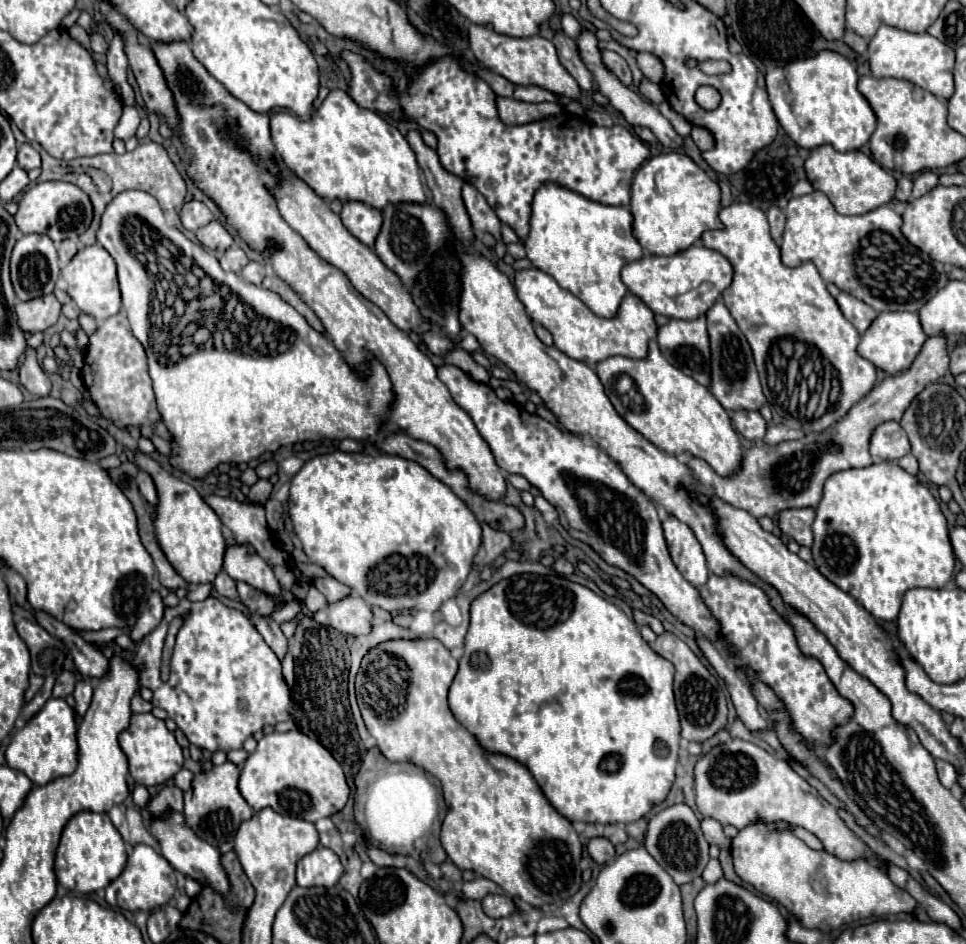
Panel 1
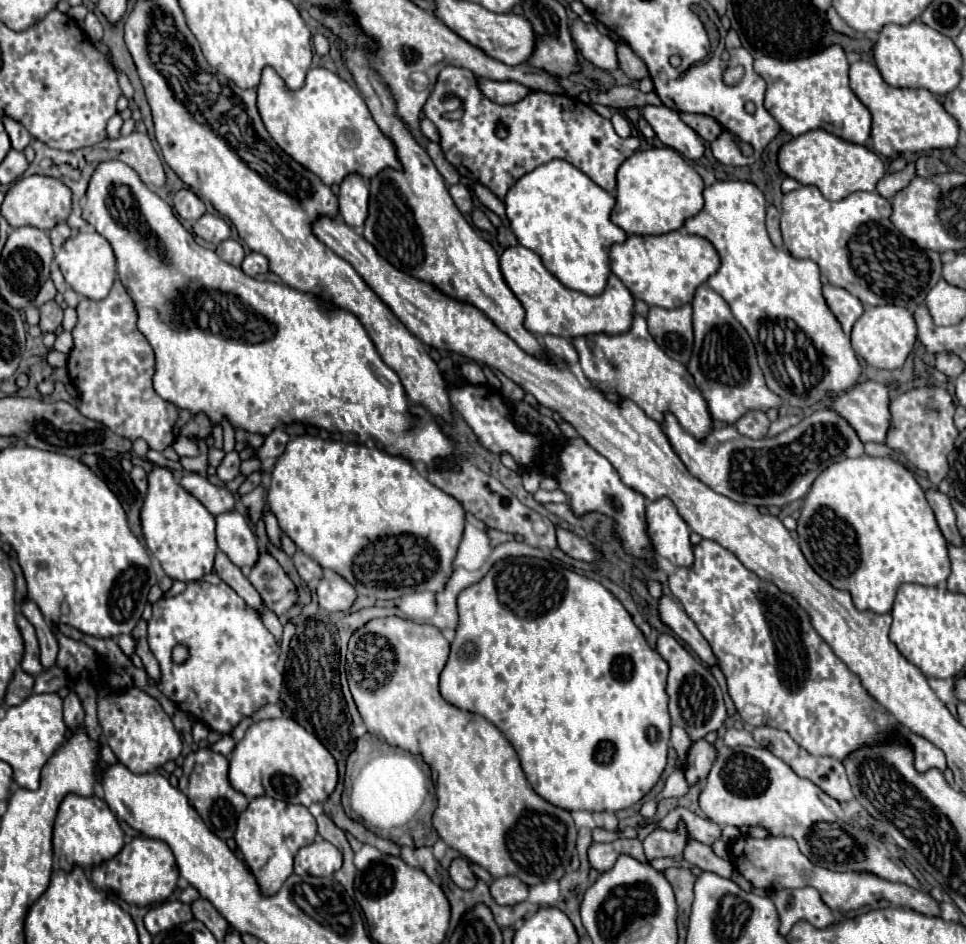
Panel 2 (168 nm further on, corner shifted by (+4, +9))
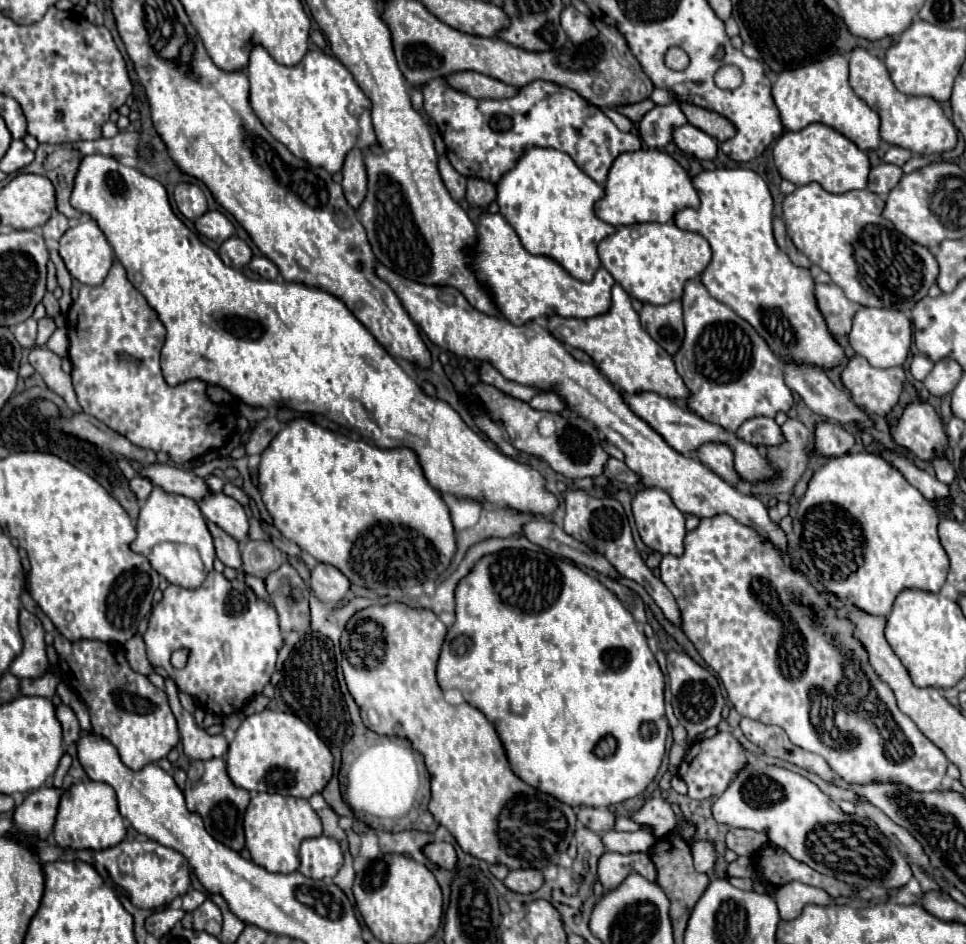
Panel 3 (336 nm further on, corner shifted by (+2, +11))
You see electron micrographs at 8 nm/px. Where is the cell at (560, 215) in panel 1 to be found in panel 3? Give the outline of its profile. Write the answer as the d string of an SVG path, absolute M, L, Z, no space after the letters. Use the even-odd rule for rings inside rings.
M541 147L529 149L517 161L517 165L507 175L503 175L501 181L497 183L499 213L515 229L523 247L529 253L555 259L571 277L575 277L583 283L591 281L595 271L601 267L601 261L599 261L599 255L597 255L599 241L603 241L605 237L609 237L611 233L617 231L613 225L601 221L595 215L595 203L603 195L605 195L605 189L601 185L597 185L591 177L587 177L567 153L555 151L555 149L541 149Z

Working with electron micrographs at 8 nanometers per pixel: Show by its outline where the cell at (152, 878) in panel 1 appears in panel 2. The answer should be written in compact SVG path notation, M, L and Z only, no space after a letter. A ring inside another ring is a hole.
M135 837L113 859L103 861L93 871L93 877L99 887L113 891L119 899L139 907L147 907L153 903L163 903L175 891L179 869L167 843L149 837Z

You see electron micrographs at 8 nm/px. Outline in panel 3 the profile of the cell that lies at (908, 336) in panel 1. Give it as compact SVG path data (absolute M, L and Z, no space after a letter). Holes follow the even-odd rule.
M861 307L853 319L853 331L849 333L849 343L857 355L865 357L873 367L895 367L903 365L911 347L911 321L897 309L871 309Z

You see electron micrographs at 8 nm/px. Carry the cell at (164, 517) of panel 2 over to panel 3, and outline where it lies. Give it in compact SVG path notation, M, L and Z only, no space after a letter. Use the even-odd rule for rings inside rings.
M157 485L153 487L151 495L143 503L137 519L137 539L131 543L131 549L145 555L151 563L151 567L163 575L169 583L195 589L203 583L209 571L213 571L213 561L215 561L215 547L213 547L213 537L209 533L207 521L201 515L199 503L167 493L165 489L159 489Z

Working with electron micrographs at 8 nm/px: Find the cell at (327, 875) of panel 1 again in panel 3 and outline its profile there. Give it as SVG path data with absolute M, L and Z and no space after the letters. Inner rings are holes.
M315 837L301 843L299 873L311 879L331 879L343 863L343 851L331 837Z

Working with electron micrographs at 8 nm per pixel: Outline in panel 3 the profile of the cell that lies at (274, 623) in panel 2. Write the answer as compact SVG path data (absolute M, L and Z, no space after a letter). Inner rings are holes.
M247 575L247 577L245 577L245 583L247 583L247 585L253 589L253 593L255 593L259 599L263 599L263 601L269 601L269 599L267 599L267 591L265 591L265 583L263 583L263 579Z

